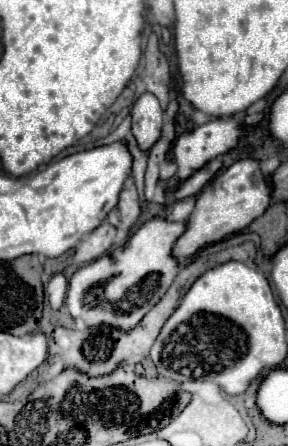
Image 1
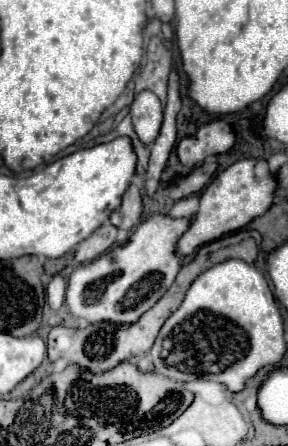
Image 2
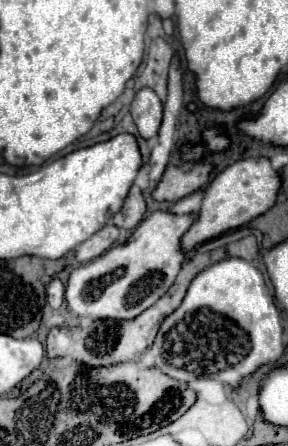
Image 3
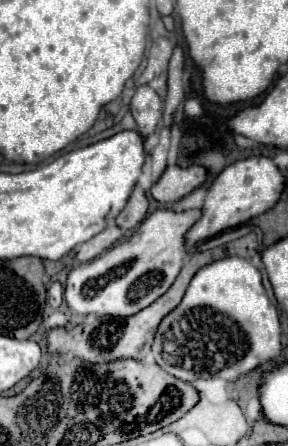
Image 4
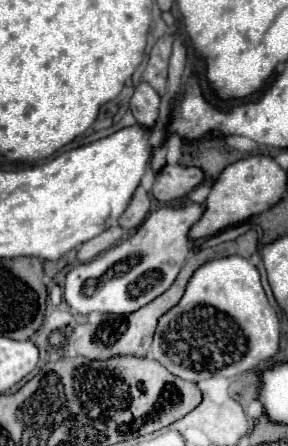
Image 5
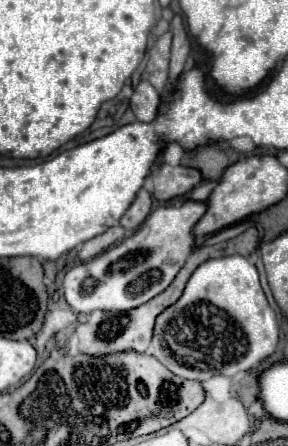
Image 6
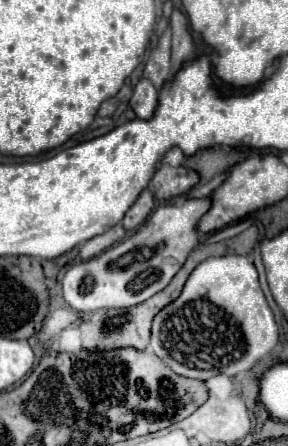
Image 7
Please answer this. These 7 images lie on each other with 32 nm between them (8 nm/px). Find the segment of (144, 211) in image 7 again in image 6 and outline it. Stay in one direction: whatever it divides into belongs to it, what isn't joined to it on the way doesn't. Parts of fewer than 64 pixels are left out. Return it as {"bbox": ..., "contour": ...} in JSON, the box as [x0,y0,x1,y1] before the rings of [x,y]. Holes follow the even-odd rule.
{"bbox":[120,188,152,230],"contour":[[[140,188],[134,202],[130,204],[130,208],[120,218],[120,226],[126,230],[136,230],[146,220],[150,208],[152,208],[152,198],[144,188]]]}

